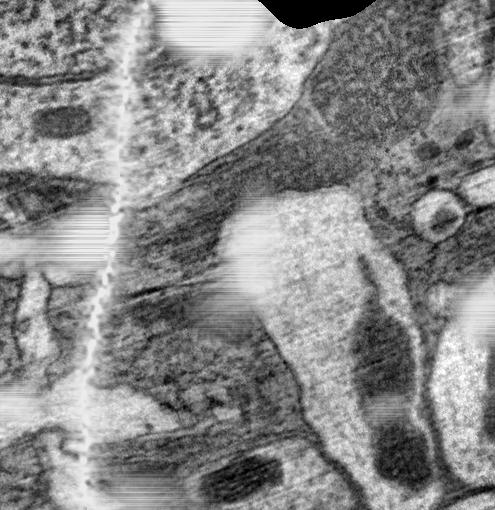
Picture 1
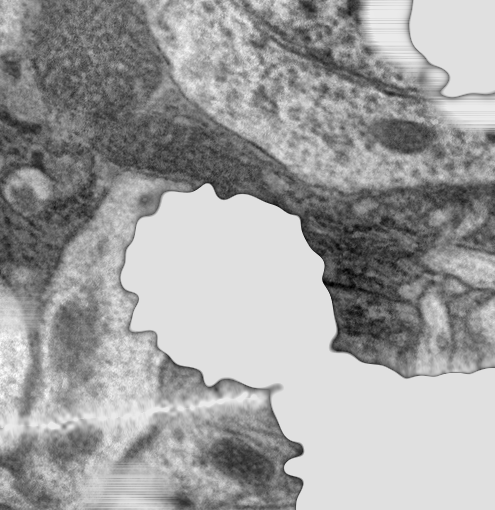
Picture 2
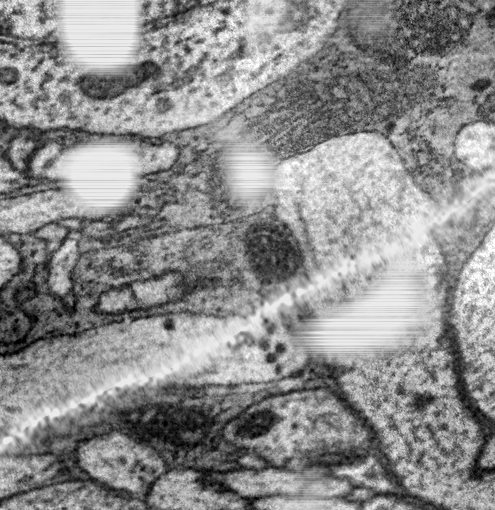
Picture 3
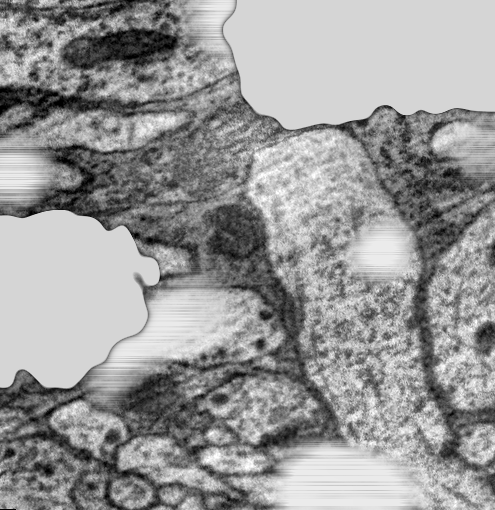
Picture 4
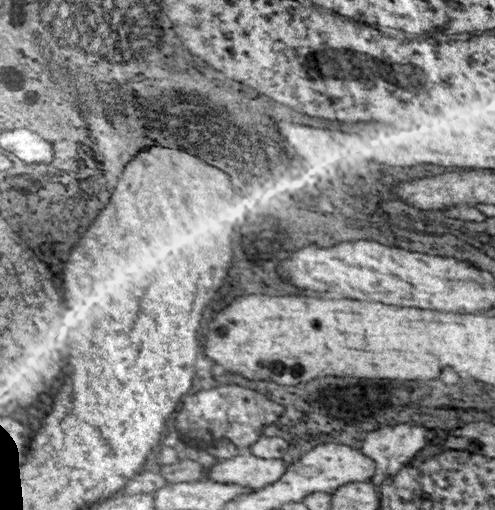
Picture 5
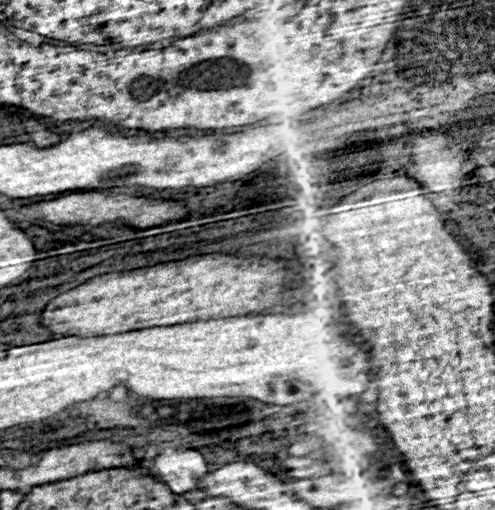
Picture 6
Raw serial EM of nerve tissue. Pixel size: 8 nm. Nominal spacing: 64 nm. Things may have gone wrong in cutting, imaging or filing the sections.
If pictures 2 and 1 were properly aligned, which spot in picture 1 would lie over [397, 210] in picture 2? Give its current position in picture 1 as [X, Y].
[74, 196]

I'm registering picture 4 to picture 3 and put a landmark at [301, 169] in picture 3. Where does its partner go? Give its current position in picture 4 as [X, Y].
[269, 155]

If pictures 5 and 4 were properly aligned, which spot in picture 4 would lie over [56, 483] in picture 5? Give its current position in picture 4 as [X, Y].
[437, 479]

